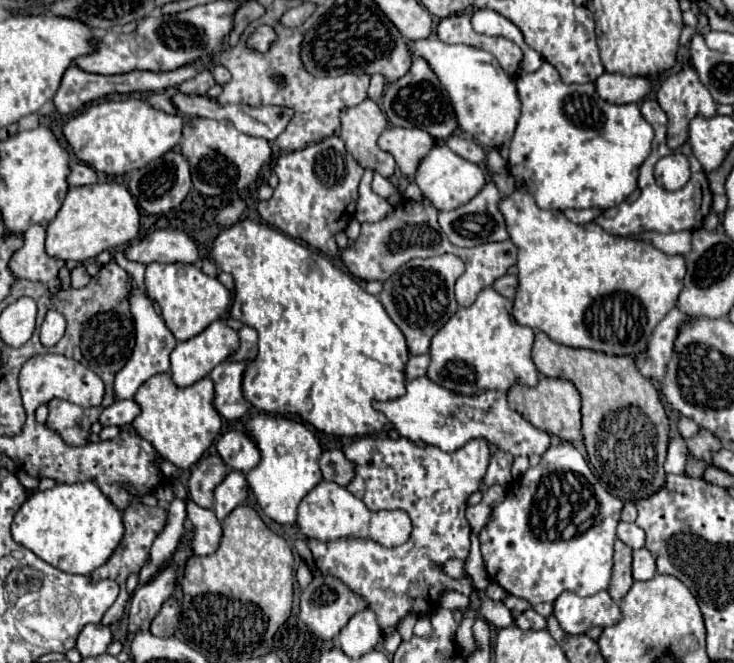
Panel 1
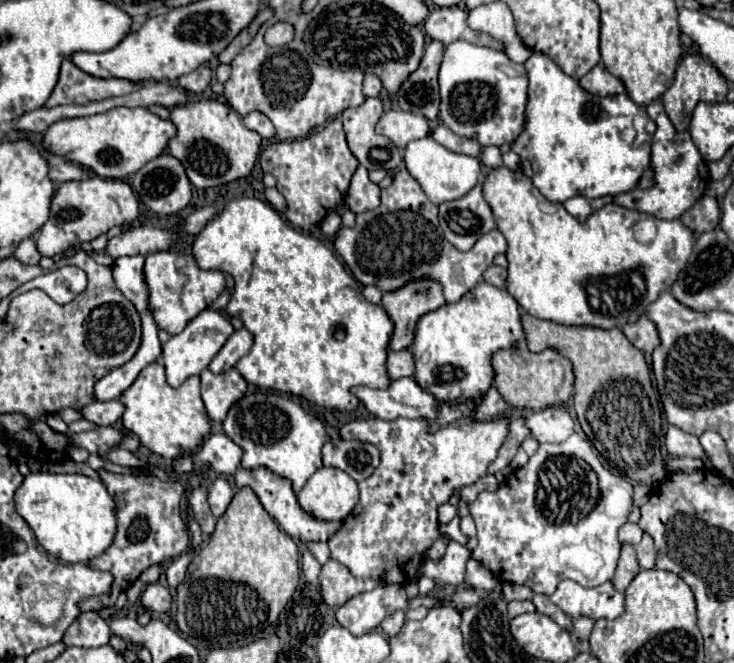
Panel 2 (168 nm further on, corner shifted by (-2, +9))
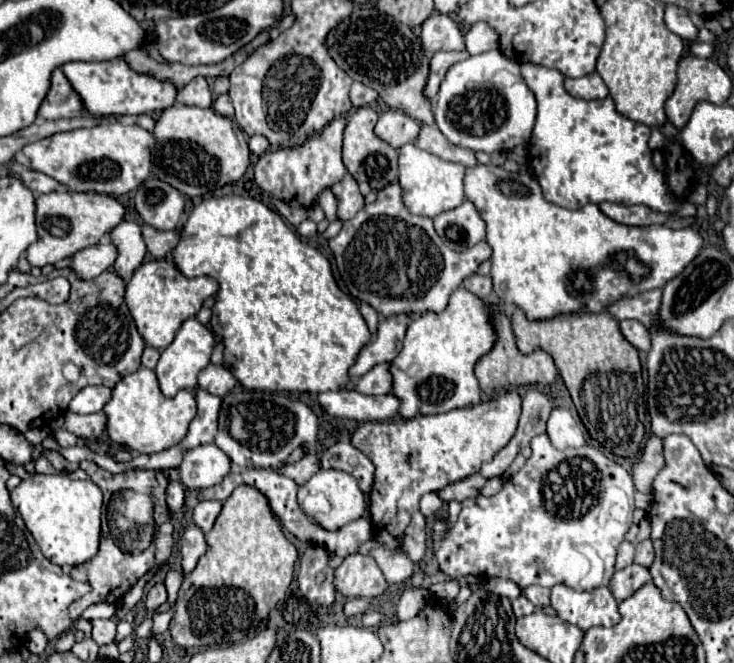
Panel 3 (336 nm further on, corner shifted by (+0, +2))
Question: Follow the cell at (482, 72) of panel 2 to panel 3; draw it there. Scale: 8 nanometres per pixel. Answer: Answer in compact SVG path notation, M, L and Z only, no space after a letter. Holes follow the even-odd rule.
M496 49L472 55L466 61L460 61L450 67L440 85L434 115L438 129L450 143L458 147L484 153L510 151L516 145L530 141L536 119L536 99L520 75L518 63L504 57ZM502 71L514 75L516 81L506 83L506 87L496 87L494 77Z

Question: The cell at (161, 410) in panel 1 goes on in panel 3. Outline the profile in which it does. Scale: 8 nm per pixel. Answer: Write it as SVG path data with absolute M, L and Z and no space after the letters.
M140 367L138 373L130 373L112 387L112 397L102 409L106 413L108 437L136 453L160 453L168 447L178 445L186 433L188 425L196 413L196 401L190 391L182 389L176 397L168 399L160 393L156 373L152 369Z

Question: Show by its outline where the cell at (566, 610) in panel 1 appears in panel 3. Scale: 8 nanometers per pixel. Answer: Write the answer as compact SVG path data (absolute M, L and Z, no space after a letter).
M554 585L550 605L560 619L578 625L584 631L594 625L614 627L620 621L618 603L608 587L574 591L568 585Z

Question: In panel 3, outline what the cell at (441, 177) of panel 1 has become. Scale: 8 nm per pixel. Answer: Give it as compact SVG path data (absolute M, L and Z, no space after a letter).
M408 143L400 149L400 161L398 161L398 179L402 187L402 201L406 209L414 215L422 217L436 217L438 213L450 211L464 201L464 167L460 163L444 161L424 149L418 149L414 143Z

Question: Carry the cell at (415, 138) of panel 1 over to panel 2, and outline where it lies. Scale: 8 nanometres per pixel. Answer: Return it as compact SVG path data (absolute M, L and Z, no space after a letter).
M390 110L376 124L376 132L390 138L400 150L404 150L404 146L410 140L418 140L418 138L428 136L430 134L430 124L420 114Z

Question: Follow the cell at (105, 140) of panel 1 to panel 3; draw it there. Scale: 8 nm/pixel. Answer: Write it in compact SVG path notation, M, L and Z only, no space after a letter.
M100 123L90 129L72 129L66 133L56 133L42 141L24 145L14 159L40 171L60 185L66 185L70 191L84 193L104 193L104 195L124 195L138 189L150 173L150 147L154 147L154 137L138 125L122 123Z

